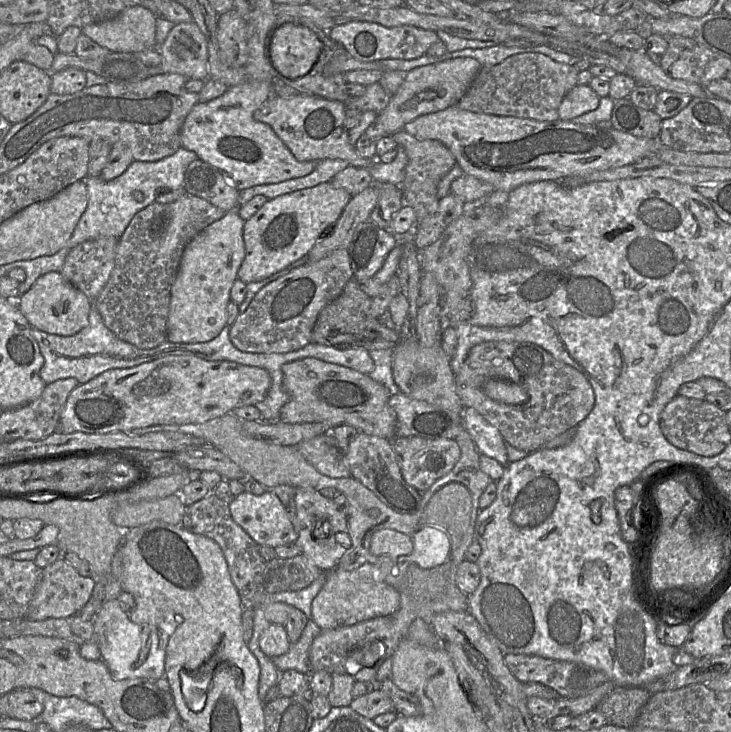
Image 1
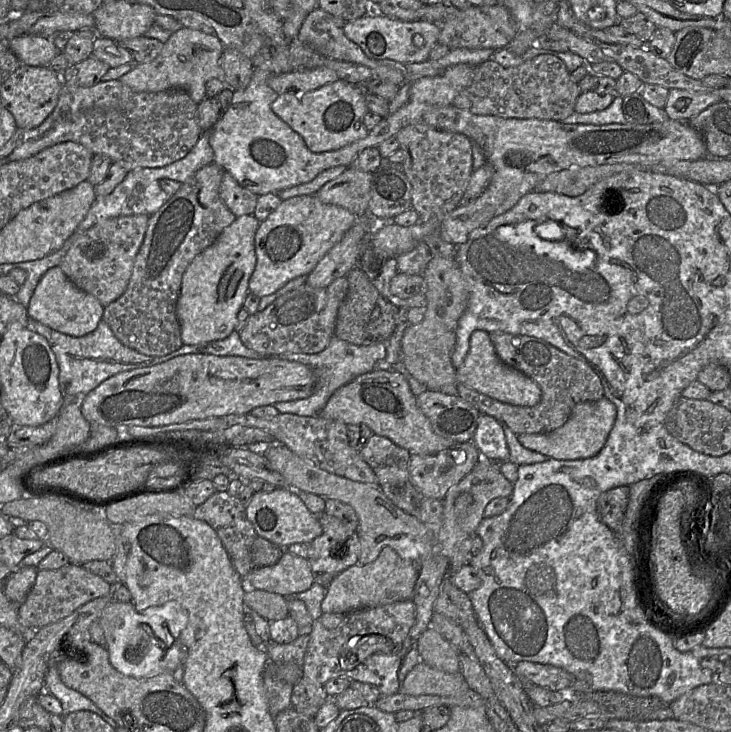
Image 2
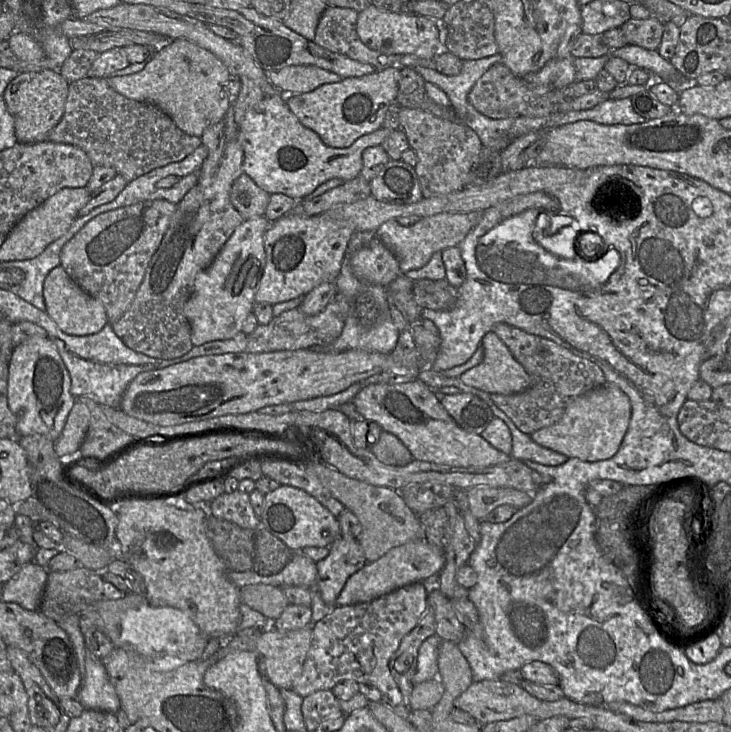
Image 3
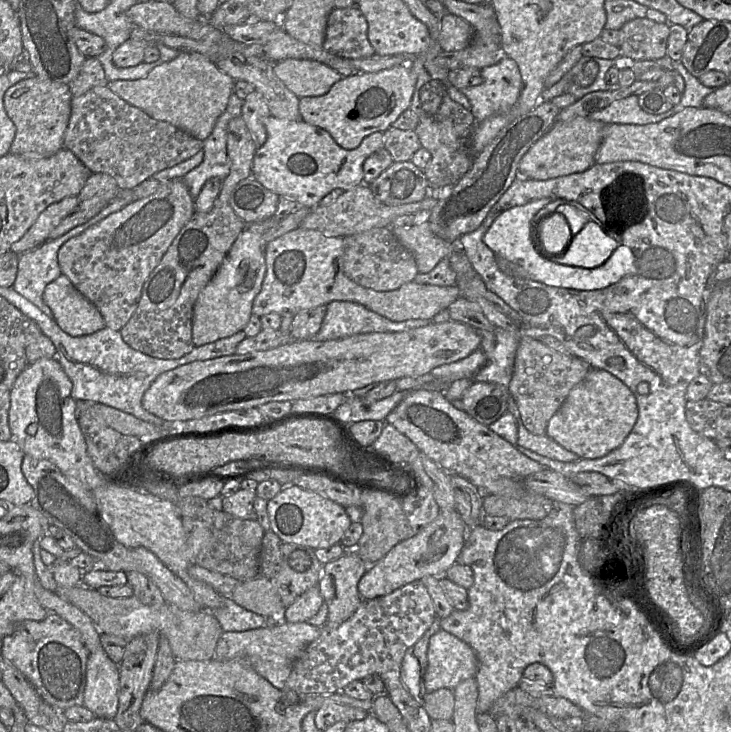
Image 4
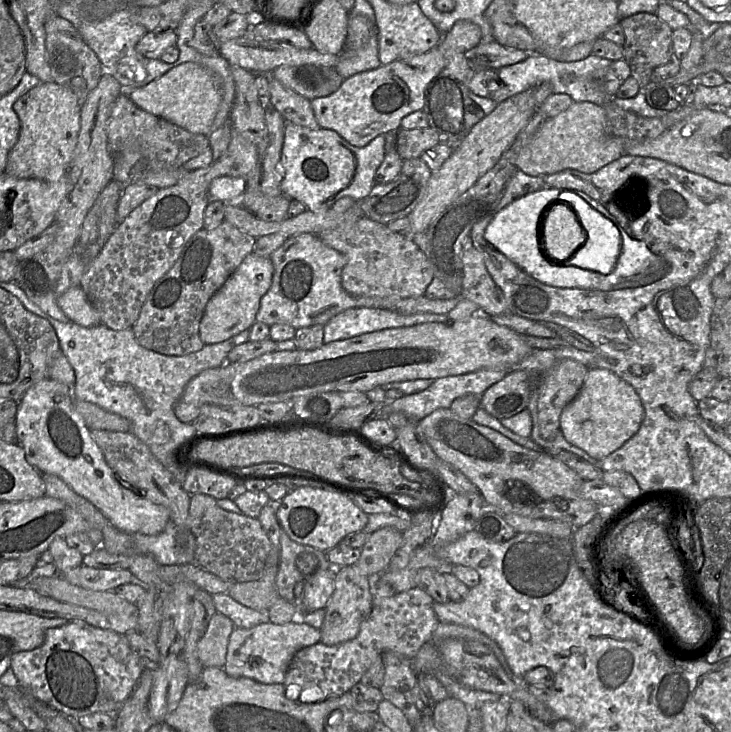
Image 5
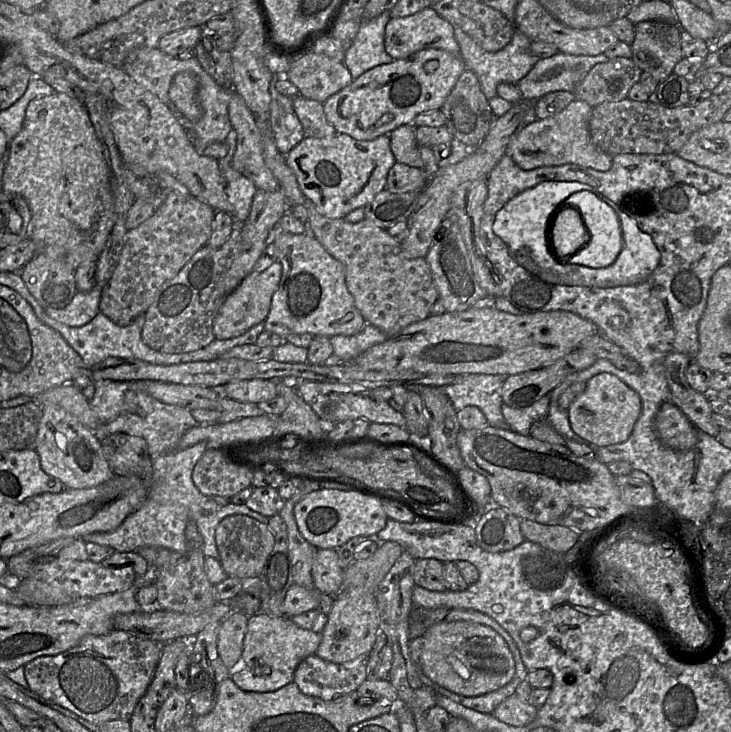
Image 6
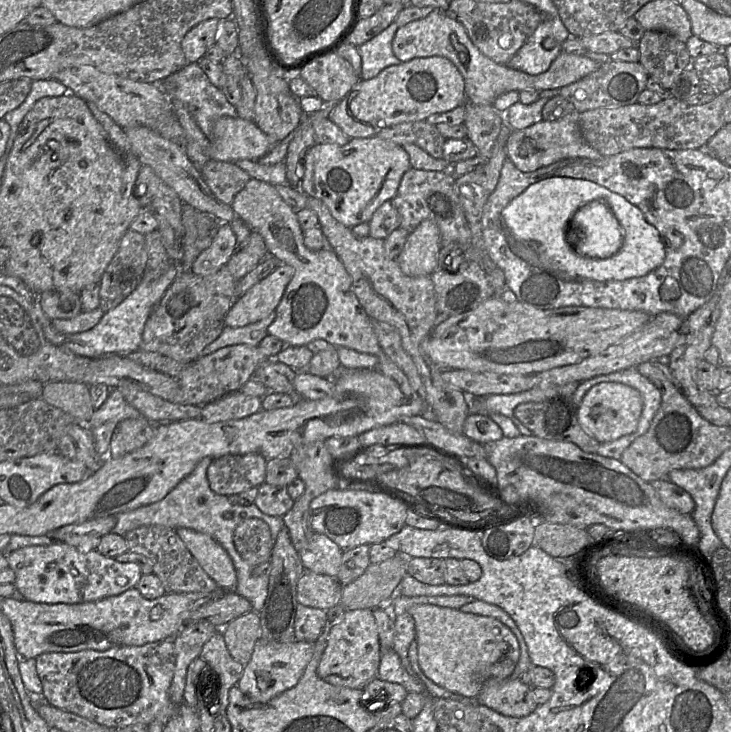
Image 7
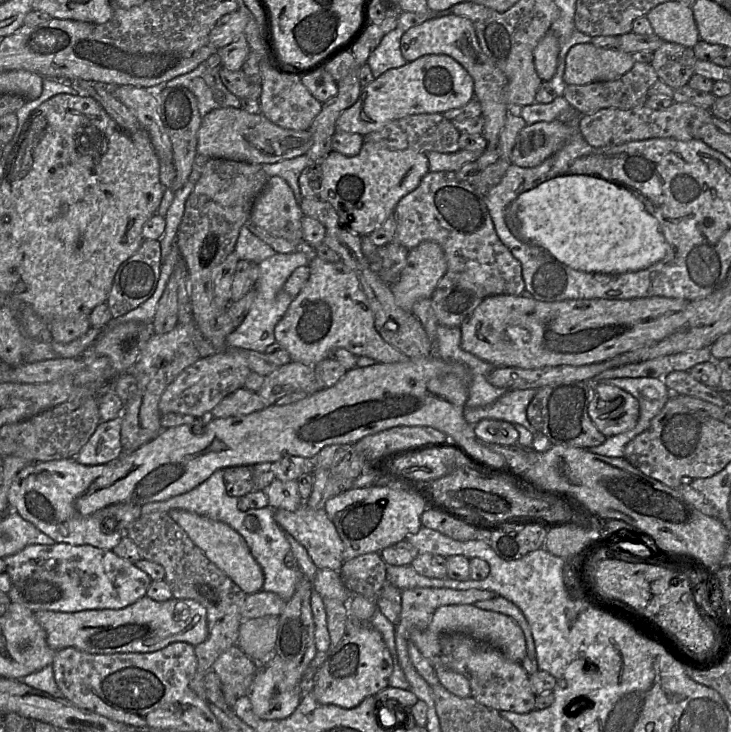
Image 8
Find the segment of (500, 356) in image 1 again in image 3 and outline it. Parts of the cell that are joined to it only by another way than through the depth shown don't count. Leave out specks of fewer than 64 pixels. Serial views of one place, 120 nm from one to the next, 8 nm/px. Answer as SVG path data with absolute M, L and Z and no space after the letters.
M505 323L496 324L493 331L528 373L531 384L523 392L511 395L491 394L490 399L525 434L530 435L555 424L571 400L607 383L603 371L596 363L573 354L549 339Z

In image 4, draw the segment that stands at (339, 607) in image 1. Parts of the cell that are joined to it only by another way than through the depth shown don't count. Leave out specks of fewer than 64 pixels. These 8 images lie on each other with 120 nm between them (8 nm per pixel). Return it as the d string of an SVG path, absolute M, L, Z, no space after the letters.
M456 510L440 512L432 523L394 546L362 576L358 583L359 595L363 600L373 600L426 576L444 576L458 562L467 533L468 529Z

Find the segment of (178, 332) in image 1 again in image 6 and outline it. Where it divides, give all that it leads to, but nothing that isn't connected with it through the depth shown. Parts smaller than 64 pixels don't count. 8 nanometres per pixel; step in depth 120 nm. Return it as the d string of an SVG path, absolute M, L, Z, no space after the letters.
M276 261L262 272L252 271L239 286L226 298L213 322L215 339L231 339L244 334L267 318L272 296L279 287L282 277L282 265Z

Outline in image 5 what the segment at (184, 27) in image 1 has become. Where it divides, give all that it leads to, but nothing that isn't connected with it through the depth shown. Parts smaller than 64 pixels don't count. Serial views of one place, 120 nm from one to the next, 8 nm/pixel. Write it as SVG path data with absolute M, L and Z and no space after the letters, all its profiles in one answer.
M187 62L138 88L124 88L123 94L140 109L165 119L191 133L207 136L221 102L215 77L204 66Z

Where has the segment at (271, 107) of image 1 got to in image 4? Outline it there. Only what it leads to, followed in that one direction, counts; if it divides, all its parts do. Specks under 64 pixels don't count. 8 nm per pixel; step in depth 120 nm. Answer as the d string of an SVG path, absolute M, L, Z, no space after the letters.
M411 62L375 73L357 72L342 77L324 95L300 98L299 111L302 120L326 130L343 149L353 150L357 148L366 136L374 132L385 132L404 111L409 109L415 89L415 76L411 72L409 64Z

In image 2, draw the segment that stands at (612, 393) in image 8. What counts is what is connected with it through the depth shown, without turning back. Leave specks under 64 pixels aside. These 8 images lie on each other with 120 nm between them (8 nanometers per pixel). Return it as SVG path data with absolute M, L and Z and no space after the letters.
M606 397L576 405L564 425L542 434L518 435L525 448L557 460L585 459L597 455L604 447L617 415L616 406Z

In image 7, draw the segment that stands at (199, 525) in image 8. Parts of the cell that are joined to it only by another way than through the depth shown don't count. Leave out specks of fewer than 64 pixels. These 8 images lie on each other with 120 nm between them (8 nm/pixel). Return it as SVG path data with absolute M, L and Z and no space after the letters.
M190 528L176 529L204 571L226 591L236 591L237 573L228 552L210 535Z

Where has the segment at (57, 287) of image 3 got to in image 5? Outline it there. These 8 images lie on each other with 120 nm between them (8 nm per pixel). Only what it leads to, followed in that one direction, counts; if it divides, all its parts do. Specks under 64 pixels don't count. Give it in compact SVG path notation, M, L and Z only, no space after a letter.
M79 286L70 287L58 295L56 301L70 322L83 327L92 327L101 323L96 309Z

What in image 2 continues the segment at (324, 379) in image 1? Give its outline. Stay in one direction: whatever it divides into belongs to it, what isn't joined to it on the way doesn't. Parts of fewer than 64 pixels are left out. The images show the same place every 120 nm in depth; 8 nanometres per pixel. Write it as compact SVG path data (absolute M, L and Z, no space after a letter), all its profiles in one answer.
M374 369L373 371L362 374L337 389L331 395L318 416L339 420L346 425L366 425L374 434L390 439L393 443L404 448L410 454L432 455L442 450L452 448L457 444L462 444L442 437L434 432L431 423L417 406L416 396L412 393L409 386L409 377L411 376L405 371L400 373L392 369Z

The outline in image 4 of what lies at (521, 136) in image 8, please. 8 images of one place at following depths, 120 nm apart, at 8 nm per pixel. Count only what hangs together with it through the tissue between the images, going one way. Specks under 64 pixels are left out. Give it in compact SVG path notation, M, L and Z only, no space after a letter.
M581 116L556 122L523 155L518 165L517 177L545 181L588 170L596 163L595 155L601 144L605 125L601 121Z

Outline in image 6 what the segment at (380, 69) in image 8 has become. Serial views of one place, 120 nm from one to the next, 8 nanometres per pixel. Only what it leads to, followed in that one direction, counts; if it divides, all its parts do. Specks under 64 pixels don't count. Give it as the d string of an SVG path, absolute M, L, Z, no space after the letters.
M385 11L373 19L361 20L352 45L345 51L343 62L353 80L376 66L394 61L384 47L385 27L390 19L390 11Z

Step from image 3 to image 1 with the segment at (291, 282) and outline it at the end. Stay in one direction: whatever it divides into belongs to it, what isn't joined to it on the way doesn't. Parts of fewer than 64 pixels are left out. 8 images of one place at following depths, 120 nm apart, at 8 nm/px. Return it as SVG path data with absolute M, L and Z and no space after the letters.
M325 182L269 199L245 221L245 258L238 271L239 279L245 283L261 281L307 255L318 238L339 219L351 197L345 189Z

